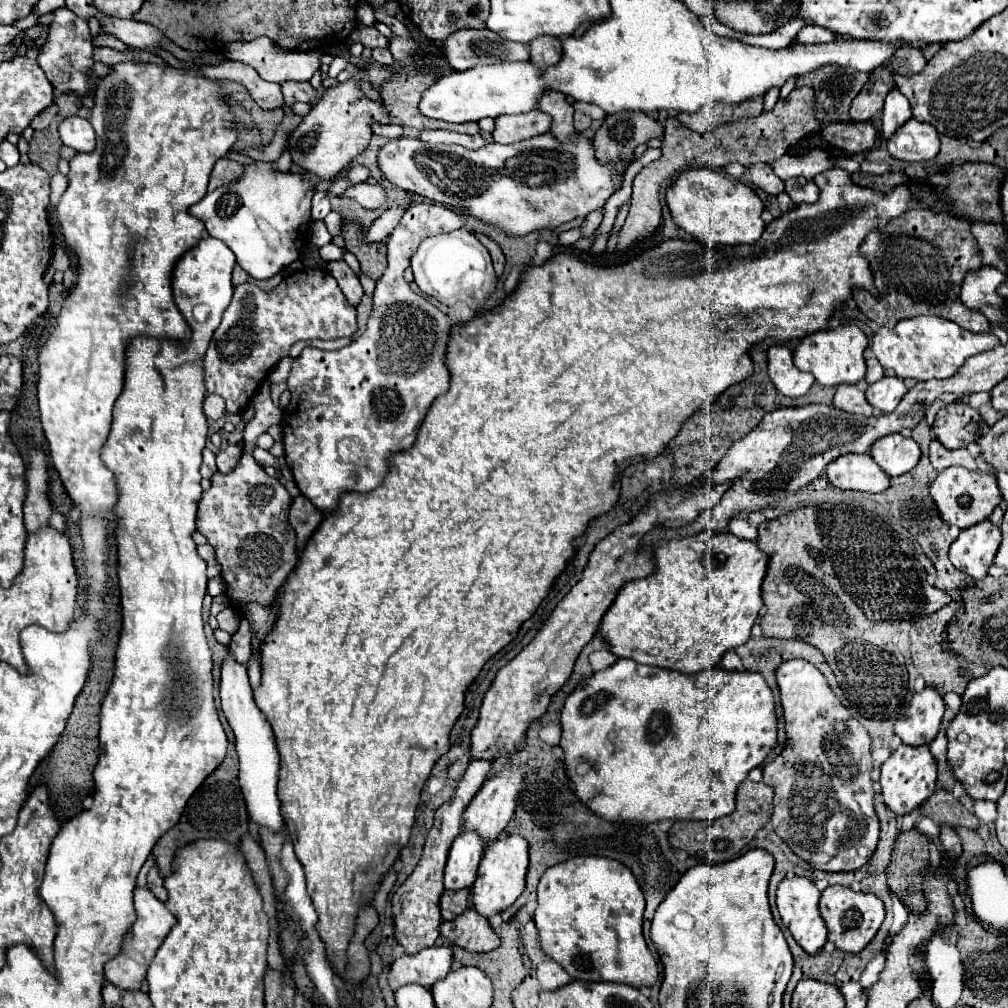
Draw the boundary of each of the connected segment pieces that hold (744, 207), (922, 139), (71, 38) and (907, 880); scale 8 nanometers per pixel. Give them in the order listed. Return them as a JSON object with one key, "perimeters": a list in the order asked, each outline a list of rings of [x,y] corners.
{"perimeters":[[[[702,167],[682,171],[666,189],[666,203],[674,223],[702,243],[730,247],[738,243],[754,243],[764,231],[764,221],[760,217],[764,209],[762,199],[746,183],[734,181],[718,169]]],[[[912,117],[888,139],[888,151],[902,161],[928,161],[938,155],[940,137],[930,123],[920,123]]],[[[58,7],[58,9],[54,9],[54,19],[48,27],[48,37],[42,43],[42,47],[38,49],[36,61],[58,93],[74,91],[78,95],[84,95],[84,93],[92,91],[90,81],[88,81],[90,65],[94,63],[92,51],[94,51],[94,45],[92,45],[88,21],[74,15],[68,7]]],[[[910,829],[898,835],[894,843],[894,855],[888,865],[890,879],[888,889],[904,903],[906,909],[922,913],[928,907],[928,901],[924,897],[920,871],[928,867],[930,851],[928,851],[928,839]]]]}

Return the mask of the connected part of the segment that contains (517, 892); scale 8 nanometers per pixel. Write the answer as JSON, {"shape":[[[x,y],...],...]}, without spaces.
{"shape":[[[502,835],[494,845],[490,845],[480,861],[478,879],[472,885],[472,901],[474,909],[482,917],[490,917],[494,913],[502,913],[522,895],[524,879],[528,869],[528,843],[520,835]]]}

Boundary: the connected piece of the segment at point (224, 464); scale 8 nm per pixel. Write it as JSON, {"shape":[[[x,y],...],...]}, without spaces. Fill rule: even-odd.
{"shape":[[[230,445],[230,447],[222,449],[222,451],[216,455],[218,471],[222,471],[222,473],[228,473],[228,471],[232,471],[232,467],[238,463],[240,455],[242,455],[242,451],[240,451],[240,447],[236,447],[236,445]]]}

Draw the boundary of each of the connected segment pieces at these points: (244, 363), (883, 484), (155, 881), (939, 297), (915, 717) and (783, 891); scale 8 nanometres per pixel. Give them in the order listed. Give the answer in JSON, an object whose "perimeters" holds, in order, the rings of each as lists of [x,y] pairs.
{"perimeters":[[[[304,269],[304,271],[292,273],[286,279],[282,279],[282,283],[272,291],[262,291],[252,283],[242,283],[234,287],[234,297],[226,307],[222,315],[222,323],[214,331],[210,347],[206,351],[206,357],[204,357],[206,389],[208,393],[216,393],[226,401],[228,413],[240,413],[252,401],[252,397],[256,395],[268,371],[278,363],[278,359],[288,355],[288,349],[296,341],[350,337],[354,331],[356,331],[356,309],[348,303],[336,279],[328,271]]],[[[840,455],[830,467],[826,467],[828,481],[838,489],[880,493],[890,487],[888,475],[878,467],[870,455]]],[[[152,867],[150,871],[148,871],[148,889],[160,899],[160,901],[166,901],[166,897],[168,897],[168,893],[166,893],[166,889],[164,889],[164,879],[160,877],[160,873],[158,873],[158,867]]],[[[916,205],[908,213],[892,219],[884,231],[872,231],[862,245],[862,255],[872,265],[874,283],[882,297],[882,301],[874,301],[874,309],[862,313],[880,327],[892,327],[902,319],[918,315],[936,315],[974,333],[990,331],[988,319],[980,311],[966,309],[960,301],[964,275],[982,267],[968,221],[956,221],[948,213],[934,213]]],[[[926,687],[924,691],[912,697],[906,719],[896,721],[894,733],[902,739],[902,743],[910,747],[930,745],[938,735],[940,721],[944,715],[942,695],[934,687]]],[[[788,877],[788,879],[784,879],[780,883],[780,887],[776,891],[776,905],[778,905],[778,911],[780,911],[782,923],[788,927],[788,931],[792,933],[792,937],[796,939],[796,943],[806,953],[810,953],[810,955],[822,951],[824,943],[828,941],[828,931],[826,931],[824,919],[820,917],[818,901],[820,901],[820,891],[806,877]]]]}

